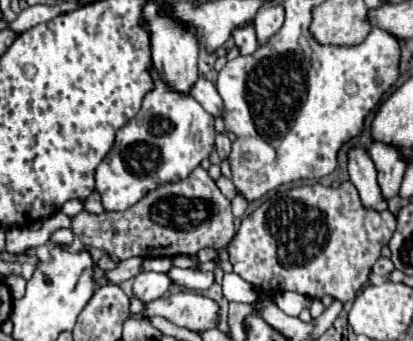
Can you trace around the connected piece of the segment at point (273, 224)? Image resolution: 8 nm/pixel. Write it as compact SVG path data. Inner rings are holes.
M351 181L341 183L337 189L315 183L277 193L273 199L261 203L251 215L241 221L241 227L235 233L235 239L228 244L227 251L233 271L247 283L251 283L259 293L275 295L277 291L295 291L311 299L331 295L345 303L353 301L365 287L371 267L381 257L381 249L389 243L393 231L393 213L365 209Z

